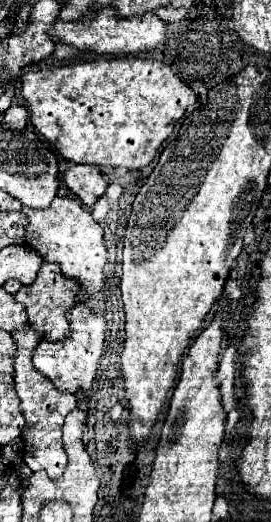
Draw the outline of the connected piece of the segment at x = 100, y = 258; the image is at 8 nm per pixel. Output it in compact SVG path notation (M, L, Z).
M55 198L49 208L29 208L25 210L25 214L29 218L29 226L25 230L27 244L33 250L37 250L43 256L43 260L59 262L65 276L77 280L81 286L77 304L65 312L65 318L71 326L71 334L59 342L41 342L35 348L33 364L41 374L45 374L53 382L53 386L59 392L91 392L101 356L105 353L105 339L111 327L111 323L105 320L108 307L105 285L107 280L113 279L112 275L121 276L123 240L121 250L109 250L107 241L103 240L103 228L93 220L91 212L87 212L77 200L71 198Z

